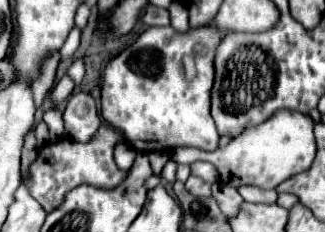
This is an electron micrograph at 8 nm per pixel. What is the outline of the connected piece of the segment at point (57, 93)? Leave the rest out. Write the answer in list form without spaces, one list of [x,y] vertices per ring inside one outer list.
[[[64,75],[53,87],[49,96],[54,106],[57,106],[62,101],[67,100],[75,88],[74,81]]]

